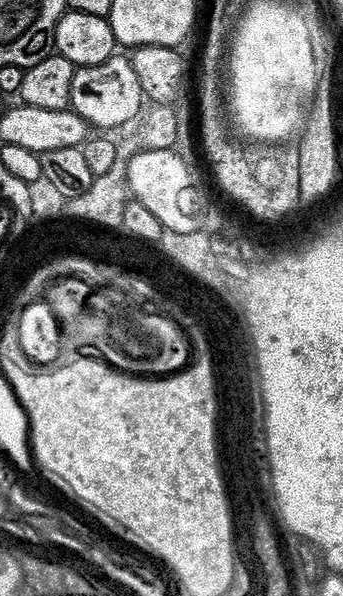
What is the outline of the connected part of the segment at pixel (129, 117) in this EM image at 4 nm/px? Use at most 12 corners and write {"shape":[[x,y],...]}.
{"shape":[[127,57],[79,67],[71,109],[112,132],[146,99]]}

